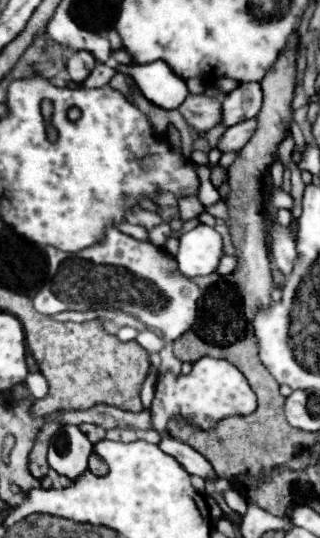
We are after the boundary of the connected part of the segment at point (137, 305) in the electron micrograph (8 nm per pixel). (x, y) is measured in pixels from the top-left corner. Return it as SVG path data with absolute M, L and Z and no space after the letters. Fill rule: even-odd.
M116 227L106 231L102 243L78 251L64 253L54 247L48 247L48 281L46 281L46 297L34 297L34 309L44 315L54 315L60 311L88 311L88 309L120 309L138 321L142 321L148 329L162 333L166 339L174 341L194 327L198 317L198 299L202 295L200 287L186 275L178 271L176 259L168 257L164 247L156 247L150 241L138 241Z

